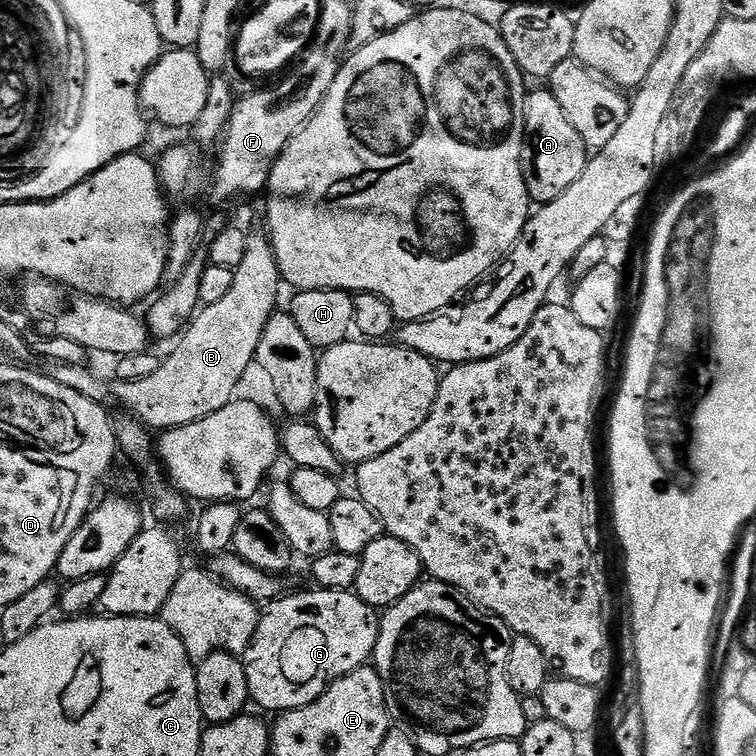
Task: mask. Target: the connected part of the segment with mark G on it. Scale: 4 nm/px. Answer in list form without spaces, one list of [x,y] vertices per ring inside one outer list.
[[[329,588],[296,592],[271,601],[261,611],[257,632],[243,653],[244,673],[248,694],[253,705],[265,708],[271,714],[293,712],[302,706],[310,706],[338,678],[365,667],[373,659],[378,642],[380,616],[377,609],[363,604],[355,591],[335,592]]]

